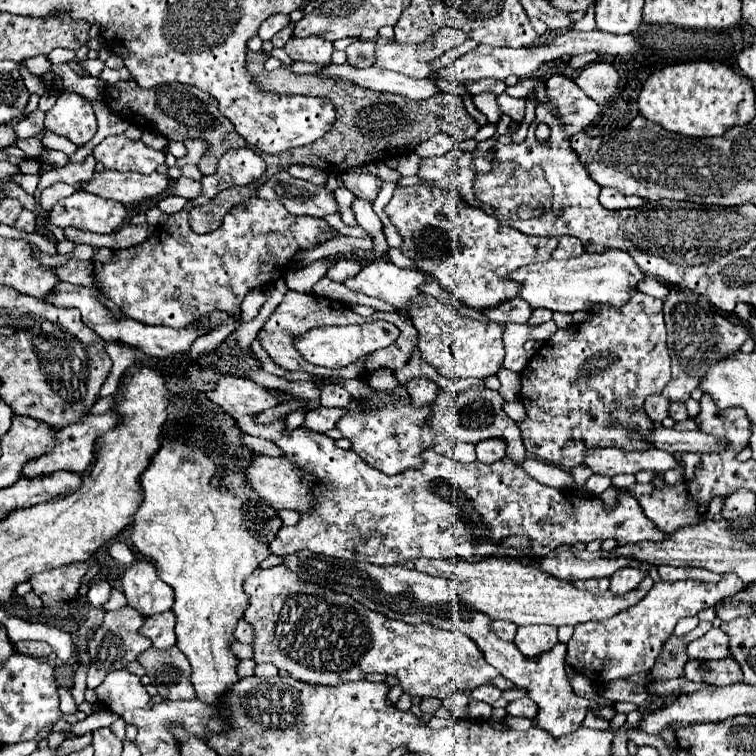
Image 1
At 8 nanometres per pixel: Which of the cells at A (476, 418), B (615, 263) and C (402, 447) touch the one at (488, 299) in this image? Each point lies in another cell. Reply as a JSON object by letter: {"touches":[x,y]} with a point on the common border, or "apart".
{"A":"apart","B":{"touches":[520,267]},"C":"apart"}

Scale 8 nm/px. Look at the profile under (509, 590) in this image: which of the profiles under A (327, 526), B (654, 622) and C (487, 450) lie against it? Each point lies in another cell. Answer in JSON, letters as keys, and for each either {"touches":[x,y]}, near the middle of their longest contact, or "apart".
{"A":{"touches":[452,557]},"B":{"touches":[617,613]},"C":"apart"}

